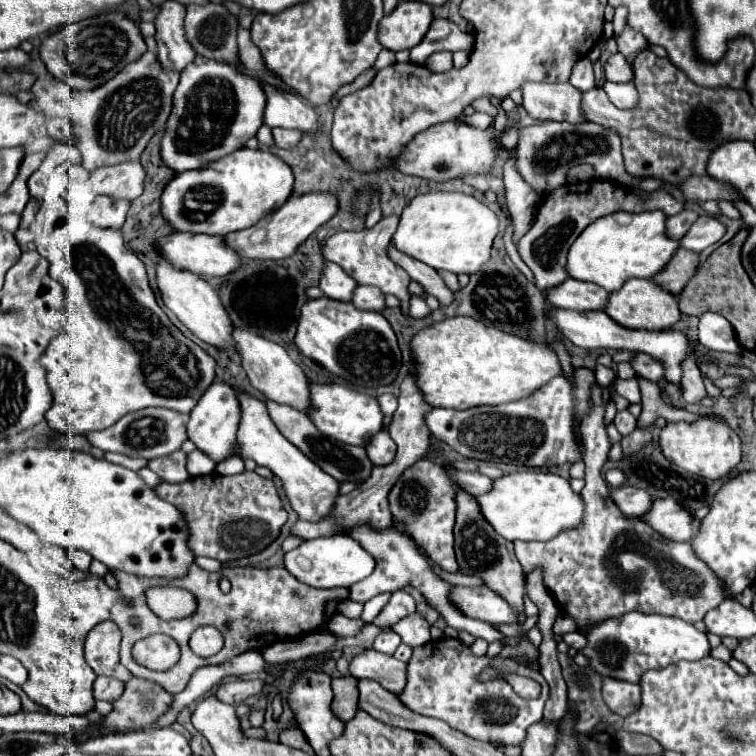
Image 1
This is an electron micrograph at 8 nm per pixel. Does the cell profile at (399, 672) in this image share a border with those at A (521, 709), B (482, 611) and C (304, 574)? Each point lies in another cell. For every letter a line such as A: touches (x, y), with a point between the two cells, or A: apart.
A: touches (404, 679)
B: apart
C: apart

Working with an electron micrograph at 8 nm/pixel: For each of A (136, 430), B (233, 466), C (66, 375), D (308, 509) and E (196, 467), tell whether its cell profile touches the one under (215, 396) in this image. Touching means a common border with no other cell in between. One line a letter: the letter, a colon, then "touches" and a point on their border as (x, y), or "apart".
A: touches (185, 425)
B: touches (223, 460)
C: touches (201, 396)
D: touches (240, 417)
E: touches (205, 455)

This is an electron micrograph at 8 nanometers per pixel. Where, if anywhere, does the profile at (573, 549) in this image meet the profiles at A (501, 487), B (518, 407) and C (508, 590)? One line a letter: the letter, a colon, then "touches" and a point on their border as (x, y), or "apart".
A: touches (560, 530)
B: touches (590, 404)
C: touches (517, 559)

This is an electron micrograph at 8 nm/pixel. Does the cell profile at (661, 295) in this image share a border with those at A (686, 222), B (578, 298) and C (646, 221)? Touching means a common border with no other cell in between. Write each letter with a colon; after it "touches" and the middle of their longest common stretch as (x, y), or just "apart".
A: apart
B: touches (607, 301)
C: touches (630, 278)

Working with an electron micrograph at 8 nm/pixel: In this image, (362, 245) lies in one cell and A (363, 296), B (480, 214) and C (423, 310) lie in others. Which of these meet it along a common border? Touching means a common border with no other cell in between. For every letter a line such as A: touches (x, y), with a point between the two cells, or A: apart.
A: touches (373, 286)
B: touches (395, 230)
C: touches (408, 306)

